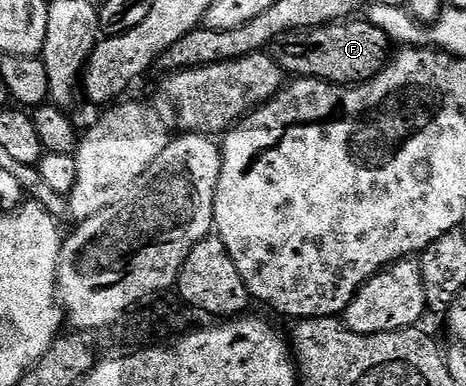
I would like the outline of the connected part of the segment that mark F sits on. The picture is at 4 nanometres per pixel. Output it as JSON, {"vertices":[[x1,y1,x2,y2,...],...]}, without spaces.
{"vertices":[[352,17,347,21,327,23,325,27,312,27,308,31,287,31,270,44,270,54,289,76,301,79,323,79,325,83,355,85,370,81,382,70,390,58,390,40,382,29,368,22,364,17]]}

